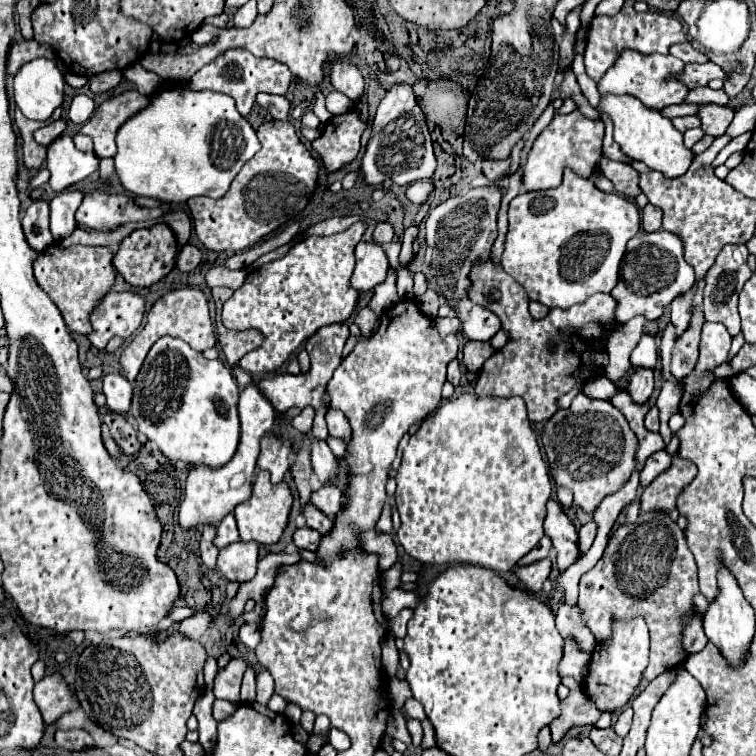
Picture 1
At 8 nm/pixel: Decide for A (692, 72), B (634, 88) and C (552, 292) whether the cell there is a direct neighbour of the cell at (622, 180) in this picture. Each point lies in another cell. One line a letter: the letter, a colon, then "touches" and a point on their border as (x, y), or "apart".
A: apart
B: apart
C: touches (624, 196)

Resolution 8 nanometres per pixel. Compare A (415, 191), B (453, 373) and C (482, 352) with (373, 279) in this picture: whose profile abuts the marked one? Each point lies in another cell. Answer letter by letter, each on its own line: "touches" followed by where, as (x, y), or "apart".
A: apart
B: apart
C: apart

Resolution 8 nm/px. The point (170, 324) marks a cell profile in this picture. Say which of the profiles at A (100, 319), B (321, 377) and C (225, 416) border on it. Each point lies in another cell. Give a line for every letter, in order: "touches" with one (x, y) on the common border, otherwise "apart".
A: touches (141, 325)
B: apart
C: touches (156, 341)

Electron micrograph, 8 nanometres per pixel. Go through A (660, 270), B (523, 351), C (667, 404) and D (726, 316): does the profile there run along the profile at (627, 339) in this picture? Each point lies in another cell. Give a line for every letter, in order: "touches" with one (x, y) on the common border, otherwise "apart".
A: touches (635, 316)
B: touches (611, 337)
C: apart
D: apart

